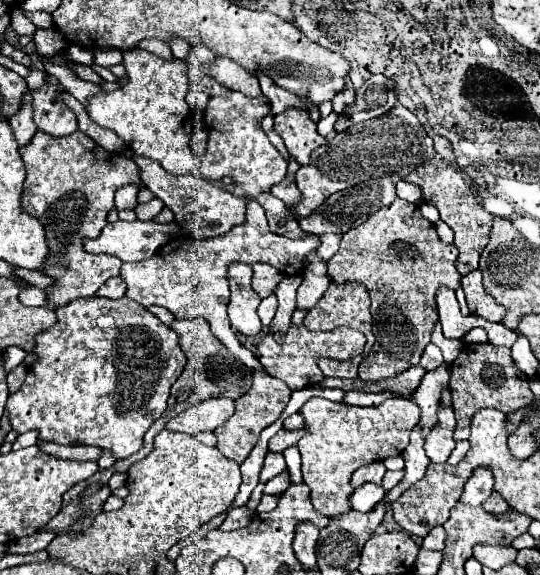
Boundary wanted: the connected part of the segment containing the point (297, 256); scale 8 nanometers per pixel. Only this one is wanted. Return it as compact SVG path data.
M248 201L246 205L246 221L242 225L236 225L230 229L226 235L218 235L214 239L194 239L190 235L178 237L168 241L154 257L140 261L140 263L124 263L120 269L120 275L126 277L126 283L122 277L110 277L100 289L98 297L106 299L120 299L126 293L128 285L128 299L150 307L150 305L160 305L166 307L176 319L192 319L192 317L204 317L212 333L228 347L234 357L244 361L244 365L256 369L260 363L252 353L238 341L238 337L230 329L230 321L226 315L226 305L230 299L230 289L228 289L228 267L230 263L244 261L248 265L252 263L268 263L276 267L284 275L298 275L302 271L302 263L306 255L320 245L320 239L316 235L306 235L304 239L286 239L268 229L268 221L264 215L264 209L256 201Z

